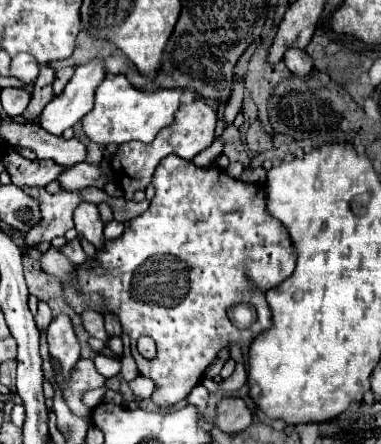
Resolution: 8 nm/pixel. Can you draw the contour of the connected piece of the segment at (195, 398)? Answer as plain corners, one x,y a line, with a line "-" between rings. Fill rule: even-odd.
199,383
192,389
187,400
189,403
196,405
199,413
202,413
203,408
207,406
208,397
209,392

